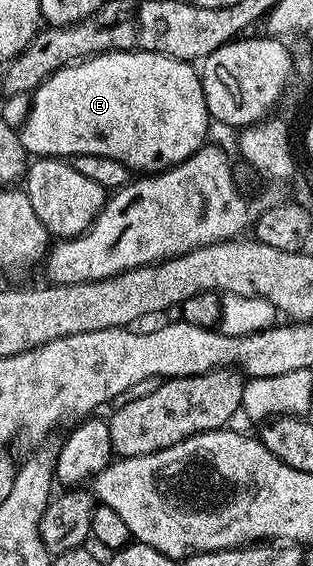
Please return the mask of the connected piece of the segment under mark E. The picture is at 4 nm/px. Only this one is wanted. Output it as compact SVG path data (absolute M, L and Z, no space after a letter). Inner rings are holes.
M112 50L110 54L95 54L84 62L74 62L71 66L64 66L41 83L32 91L27 120L19 127L21 143L26 151L33 156L72 156L74 154L94 154L95 156L111 156L111 160L119 160L135 172L160 172L168 170L170 166L178 166L187 160L201 146L206 145L211 127L207 100L203 96L203 84L198 67L191 62L184 62L166 54L143 52L142 50Z

